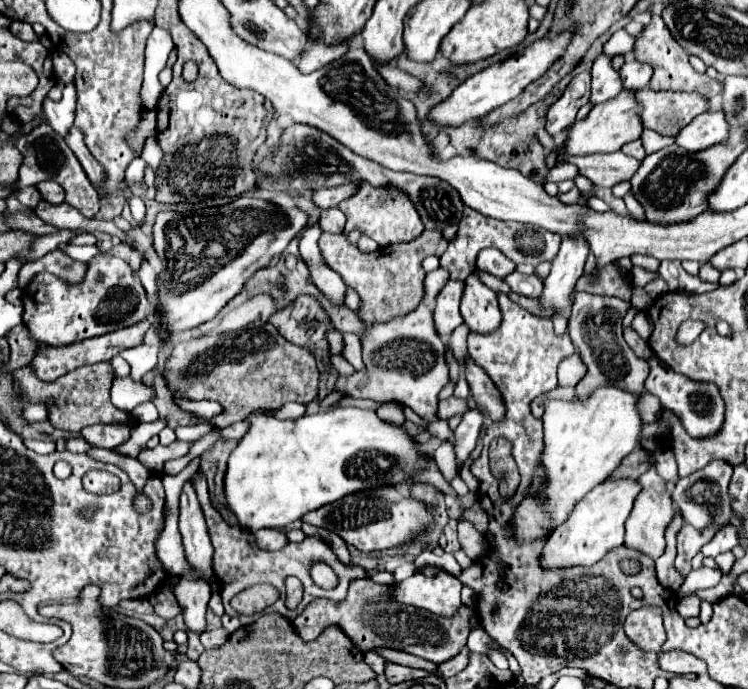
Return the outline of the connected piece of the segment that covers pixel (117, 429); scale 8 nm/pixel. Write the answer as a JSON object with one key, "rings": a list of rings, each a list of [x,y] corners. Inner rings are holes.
{"rings":[[[106,423],[106,425],[86,427],[82,431],[82,437],[96,447],[114,449],[116,445],[124,443],[130,437],[130,423]]]}

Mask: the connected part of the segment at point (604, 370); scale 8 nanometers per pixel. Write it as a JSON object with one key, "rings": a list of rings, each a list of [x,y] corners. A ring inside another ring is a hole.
{"rings":[[[578,291],[574,295],[574,311],[568,317],[568,335],[576,345],[576,351],[586,365],[586,375],[576,385],[576,397],[586,399],[590,391],[596,391],[604,385],[614,385],[622,391],[630,391],[634,395],[642,395],[644,381],[648,377],[648,363],[634,355],[634,351],[622,339],[622,319],[628,311],[630,303],[618,297],[594,295],[586,291]]]}

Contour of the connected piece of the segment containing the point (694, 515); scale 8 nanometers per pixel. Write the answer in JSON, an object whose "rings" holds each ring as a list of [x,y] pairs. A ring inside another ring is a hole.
{"rings":[[[708,463],[702,467],[702,471],[696,471],[694,475],[688,475],[686,479],[678,479],[676,489],[672,493],[674,503],[682,511],[682,517],[686,523],[694,525],[696,529],[704,529],[710,523],[728,523],[730,519],[730,499],[726,495],[728,481],[732,477],[732,465],[730,463]]]}

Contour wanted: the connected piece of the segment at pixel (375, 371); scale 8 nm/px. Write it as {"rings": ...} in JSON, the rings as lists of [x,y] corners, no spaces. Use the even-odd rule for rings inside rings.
{"rings":[[[420,305],[406,317],[398,317],[386,323],[374,323],[366,329],[362,337],[364,365],[366,371],[356,371],[350,377],[340,377],[336,383],[338,391],[344,391],[356,399],[372,401],[400,401],[428,421],[426,429],[440,441],[452,441],[450,427],[444,419],[438,419],[438,393],[450,381],[446,363],[446,345],[442,343],[438,331],[434,331],[432,309]]]}

